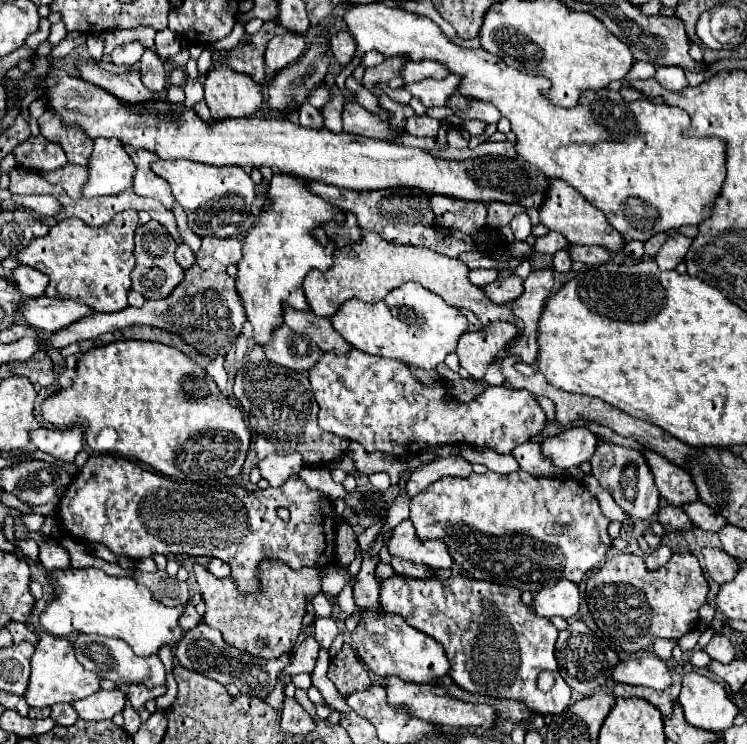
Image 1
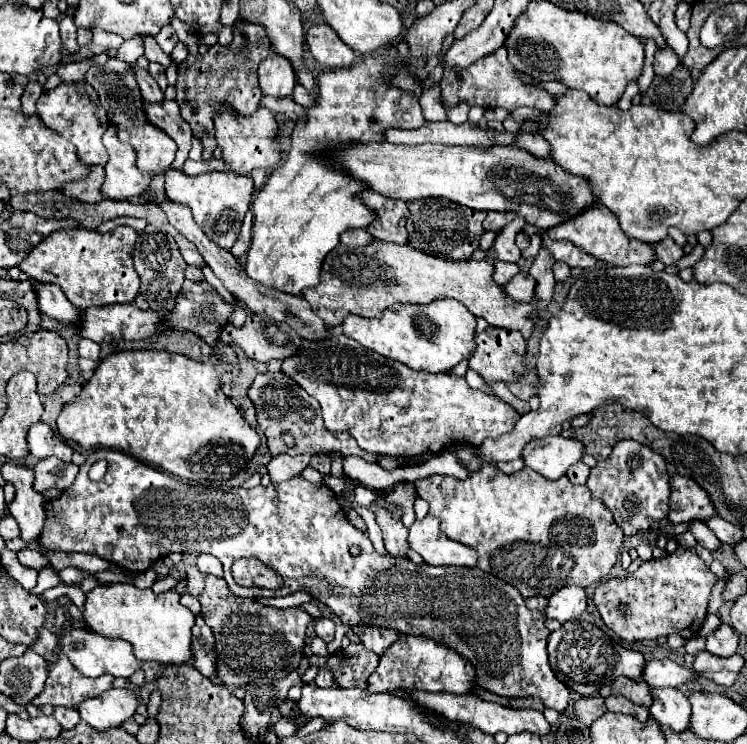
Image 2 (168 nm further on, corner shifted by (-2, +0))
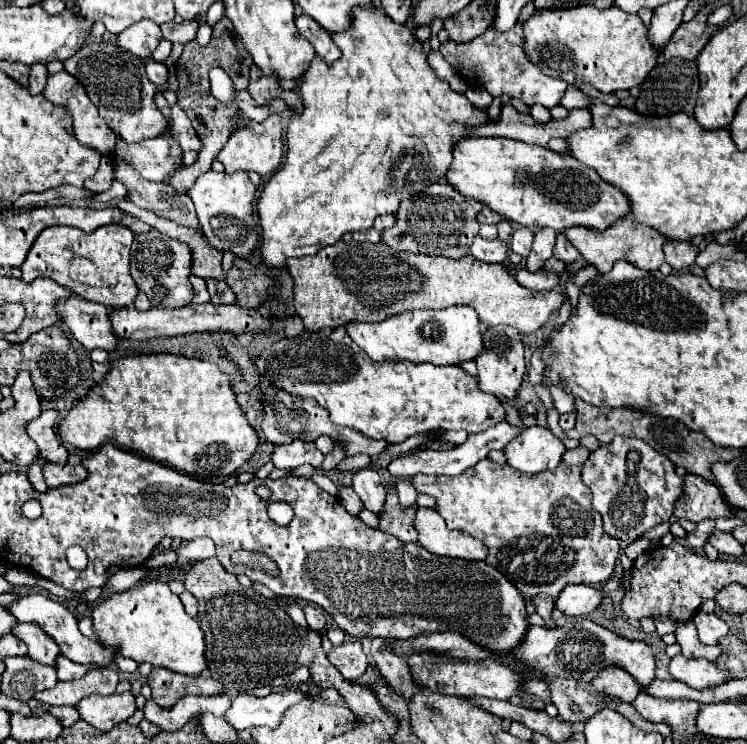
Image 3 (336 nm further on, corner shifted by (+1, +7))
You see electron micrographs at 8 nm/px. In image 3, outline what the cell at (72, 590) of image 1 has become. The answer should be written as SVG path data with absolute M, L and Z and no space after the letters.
M150 581L124 593L106 597L92 609L92 629L104 645L118 645L124 657L138 663L152 663L184 675L198 675L206 669L204 635L196 619L192 619L178 595L162 581Z

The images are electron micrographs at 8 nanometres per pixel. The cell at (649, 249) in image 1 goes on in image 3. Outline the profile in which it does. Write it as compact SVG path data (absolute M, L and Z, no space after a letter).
M666 241L664 255L666 255L666 263L672 269L682 269L682 267L690 267L694 263L694 259L698 255L698 247L688 241Z

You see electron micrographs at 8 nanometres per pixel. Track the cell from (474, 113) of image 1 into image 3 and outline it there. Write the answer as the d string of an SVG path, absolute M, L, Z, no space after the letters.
M516 23L510 31L498 33L498 31L486 31L484 35L476 37L468 43L454 43L446 41L440 47L442 57L468 81L478 81L480 87L484 87L492 97L502 97L504 93L510 97L516 97L524 101L526 105L544 105L546 109L560 103L568 83L562 79L552 79L544 75L534 63L528 61L526 53L522 51L522 27Z

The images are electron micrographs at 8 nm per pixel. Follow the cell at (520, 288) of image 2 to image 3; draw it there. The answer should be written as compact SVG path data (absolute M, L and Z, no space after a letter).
M522 267L518 273L516 273L516 281L520 285L524 285L526 289L532 289L532 291L552 291L558 287L558 281L560 277L556 273L548 273L548 271L536 271L536 273L530 273L526 267Z

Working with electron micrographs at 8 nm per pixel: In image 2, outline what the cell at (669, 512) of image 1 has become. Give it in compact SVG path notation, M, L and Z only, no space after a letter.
M695 522L695 524L691 524L691 532L693 532L693 536L697 538L697 542L705 548L705 550L709 550L709 552L717 552L719 548L721 548L721 542L719 542L719 538L715 536L715 532L705 524L705 522Z

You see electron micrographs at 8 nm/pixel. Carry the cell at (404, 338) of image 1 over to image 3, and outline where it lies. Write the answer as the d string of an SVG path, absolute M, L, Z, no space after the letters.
M448 307L448 309L420 309L398 313L380 323L348 323L346 331L356 345L360 345L374 361L408 359L412 363L432 365L460 365L478 357L482 351L482 335L478 329L478 313L472 307Z

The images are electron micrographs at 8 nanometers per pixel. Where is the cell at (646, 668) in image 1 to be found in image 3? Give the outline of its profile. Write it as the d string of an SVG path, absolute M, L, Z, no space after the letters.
M678 655L670 661L668 667L672 679L682 681L690 687L702 689L702 687L712 687L718 683L724 683L730 679L728 671L720 671L716 663L710 663L706 659L688 659L684 655Z

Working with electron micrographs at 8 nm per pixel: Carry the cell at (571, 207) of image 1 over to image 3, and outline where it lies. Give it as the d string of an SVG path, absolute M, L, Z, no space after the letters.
M624 217L620 221L614 221L608 229L604 231L596 231L596 229L584 229L584 227L574 227L574 229L566 229L564 235L570 239L570 243L580 251L580 255L586 259L586 263L594 265L600 273L608 273L614 265L614 261L624 259L630 261L632 265L652 271L652 269L660 269L660 265L664 263L664 253L662 253L662 245L664 245L664 237L656 231L650 229L648 225L636 223L630 217Z

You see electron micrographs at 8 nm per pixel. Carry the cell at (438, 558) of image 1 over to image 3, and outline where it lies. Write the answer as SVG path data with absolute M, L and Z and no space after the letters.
M416 507L416 531L418 543L430 553L474 561L486 559L488 549L484 547L484 543L468 533L450 531L436 509Z

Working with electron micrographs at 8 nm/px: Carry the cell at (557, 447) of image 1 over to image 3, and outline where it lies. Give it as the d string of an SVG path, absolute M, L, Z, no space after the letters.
M540 425L524 429L504 449L508 465L530 475L546 469L556 469L564 451L564 443Z

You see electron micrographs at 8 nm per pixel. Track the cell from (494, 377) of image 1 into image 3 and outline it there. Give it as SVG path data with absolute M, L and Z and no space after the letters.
M342 239L330 247L320 249L314 257L300 257L288 261L288 271L294 277L294 307L302 317L308 331L320 331L324 327L336 329L352 321L384 321L410 309L446 309L450 305L474 307L480 321L486 325L512 325L520 333L534 333L540 329L550 313L564 303L564 295L558 291L530 291L516 283L510 271L498 263L484 263L472 255L462 259L396 253L388 245L380 243L344 243Z

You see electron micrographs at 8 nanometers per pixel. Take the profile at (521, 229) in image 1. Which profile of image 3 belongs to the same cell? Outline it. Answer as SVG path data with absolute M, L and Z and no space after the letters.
M520 227L512 233L512 239L510 239L510 249L522 257L528 257L530 253L530 247L532 247L532 241L534 241L534 231L532 229L526 229L526 227Z

